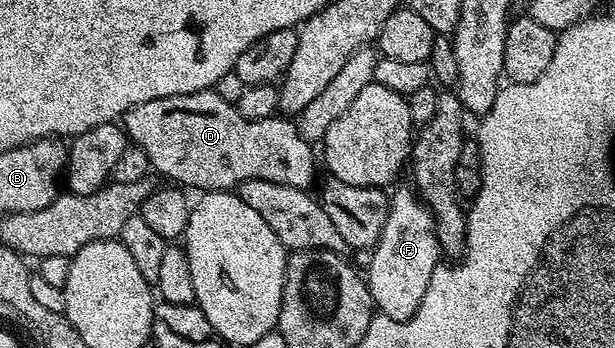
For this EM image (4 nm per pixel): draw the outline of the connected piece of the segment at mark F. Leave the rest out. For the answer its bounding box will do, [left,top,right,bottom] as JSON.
[366,186,442,323]

